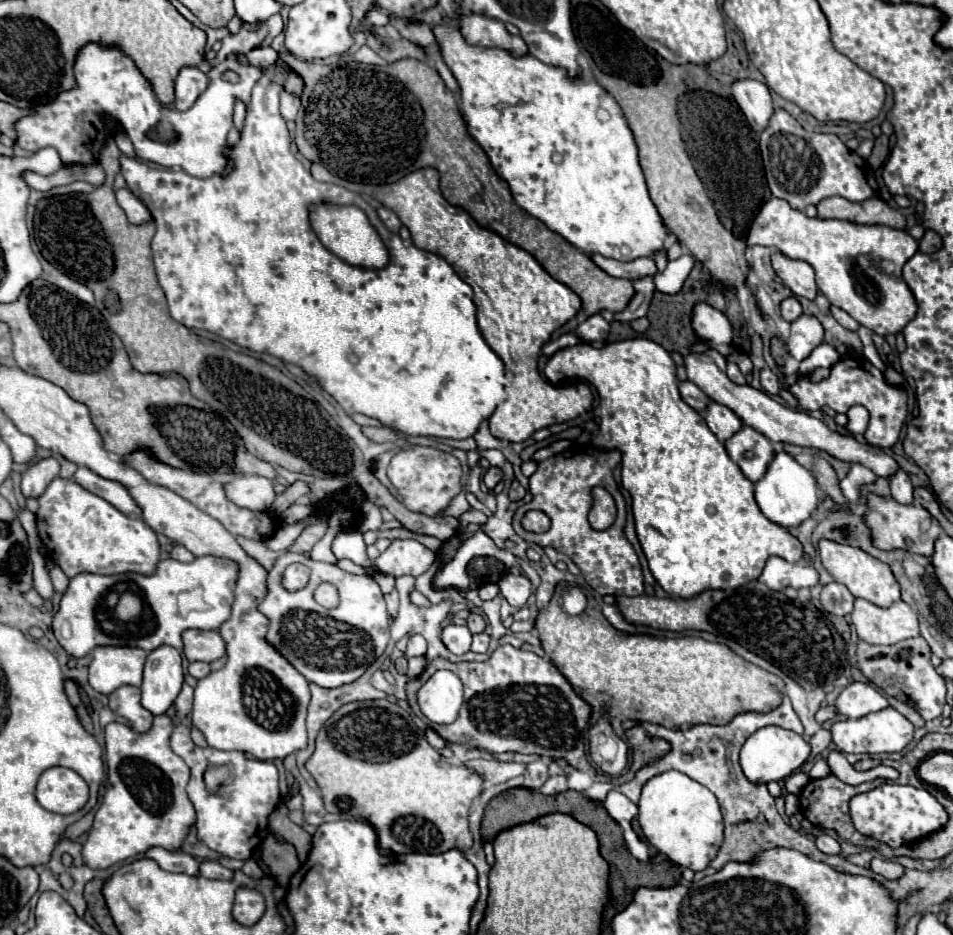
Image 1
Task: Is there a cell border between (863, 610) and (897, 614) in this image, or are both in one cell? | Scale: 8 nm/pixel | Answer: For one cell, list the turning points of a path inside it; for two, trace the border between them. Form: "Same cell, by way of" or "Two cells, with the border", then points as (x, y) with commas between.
Same cell, by way of (880, 612)

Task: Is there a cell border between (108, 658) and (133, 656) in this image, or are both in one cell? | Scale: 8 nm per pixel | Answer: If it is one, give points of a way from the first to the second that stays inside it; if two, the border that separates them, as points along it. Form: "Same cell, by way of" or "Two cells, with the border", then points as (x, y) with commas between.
Same cell, by way of (121, 658)

